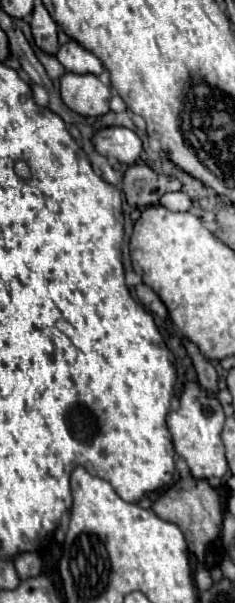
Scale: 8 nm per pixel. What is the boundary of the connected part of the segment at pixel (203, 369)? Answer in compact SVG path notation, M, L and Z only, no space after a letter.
M182 339L182 345L186 347L192 363L194 363L194 369L196 369L196 375L198 375L198 381L204 389L208 391L218 391L216 387L216 381L218 381L218 373L216 373L216 367L212 361L208 361L206 357L202 357L198 345L194 345L190 339Z

